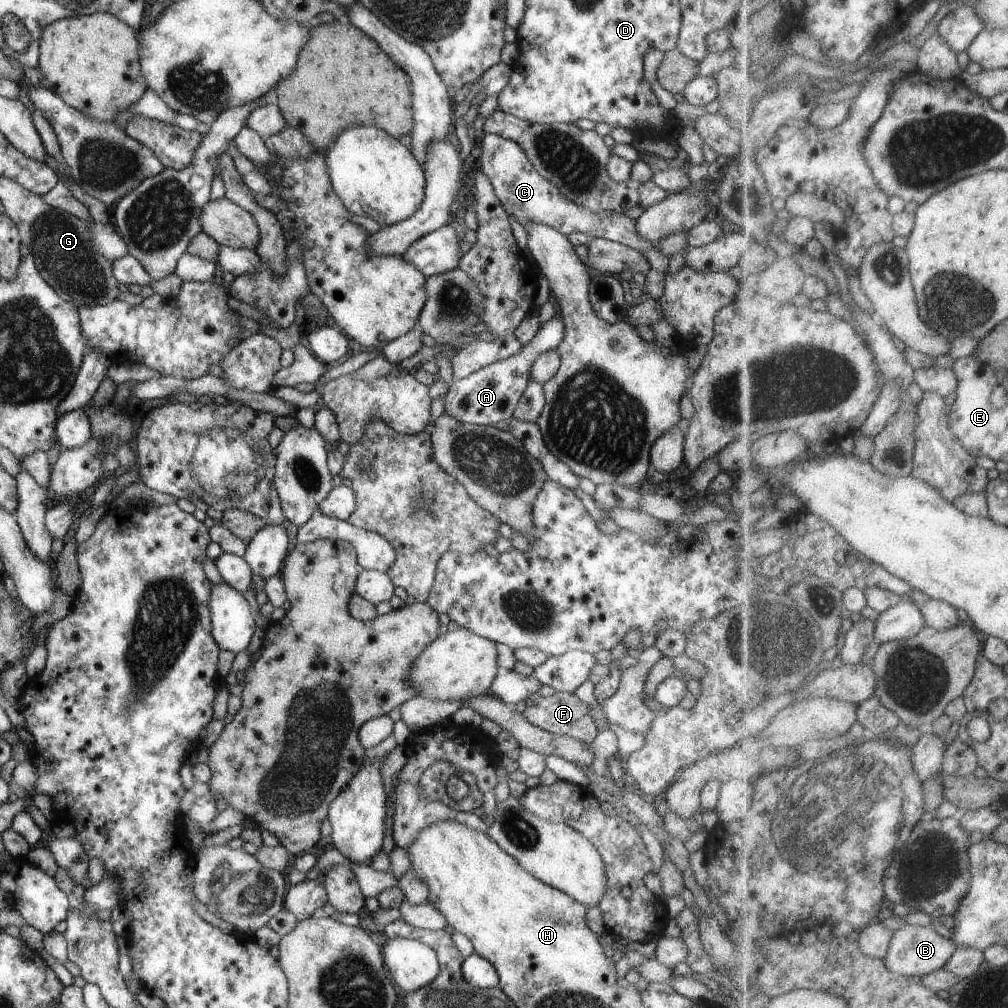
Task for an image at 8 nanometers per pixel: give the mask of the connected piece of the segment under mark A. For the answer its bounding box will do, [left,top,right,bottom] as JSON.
[444,314,564,426]

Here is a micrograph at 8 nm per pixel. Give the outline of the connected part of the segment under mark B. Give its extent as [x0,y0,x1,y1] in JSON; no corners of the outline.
[886,923,958,977]

